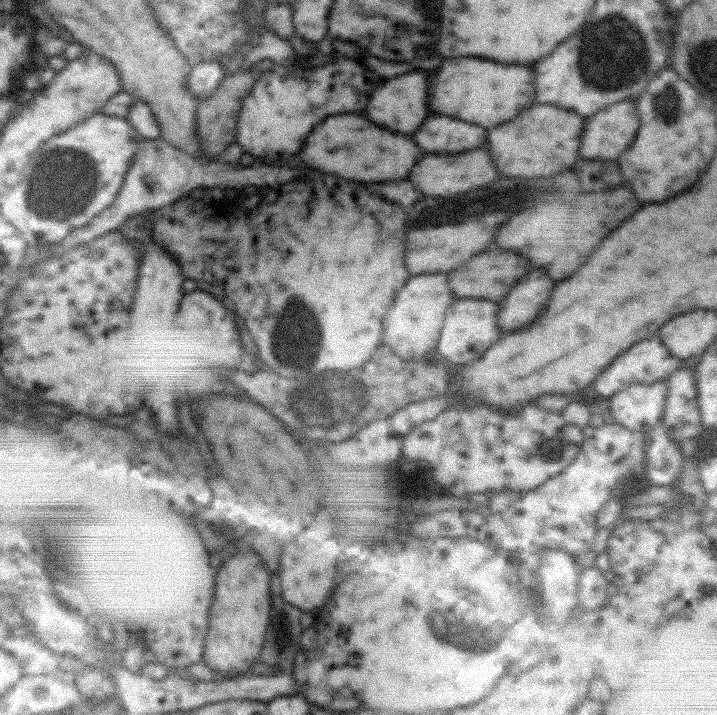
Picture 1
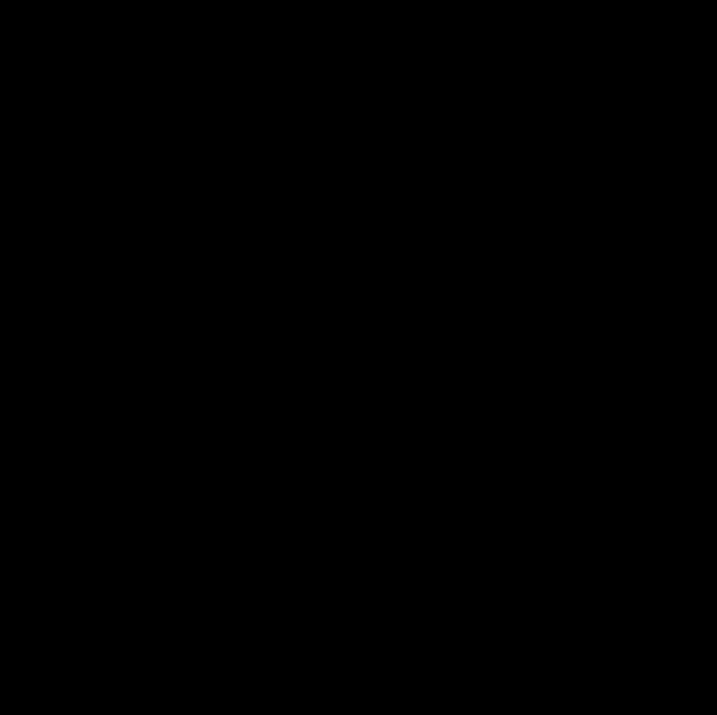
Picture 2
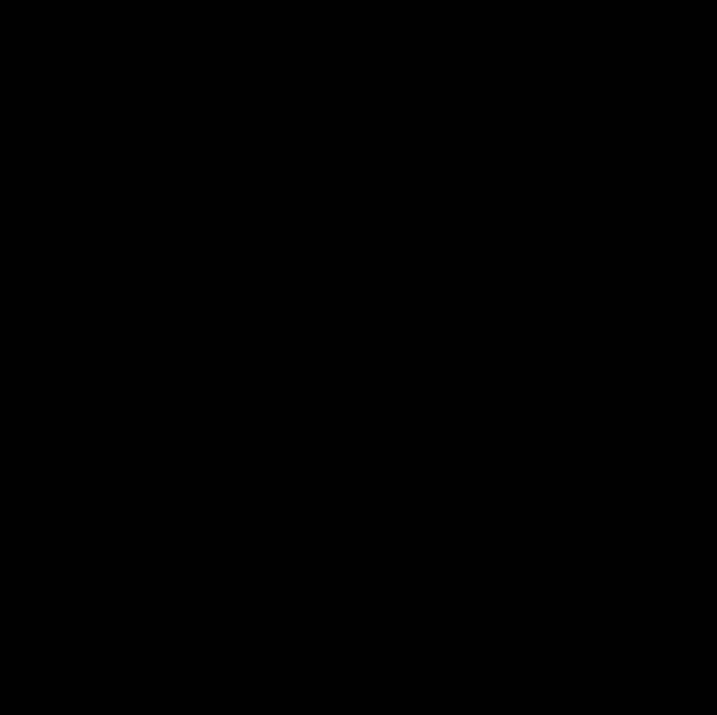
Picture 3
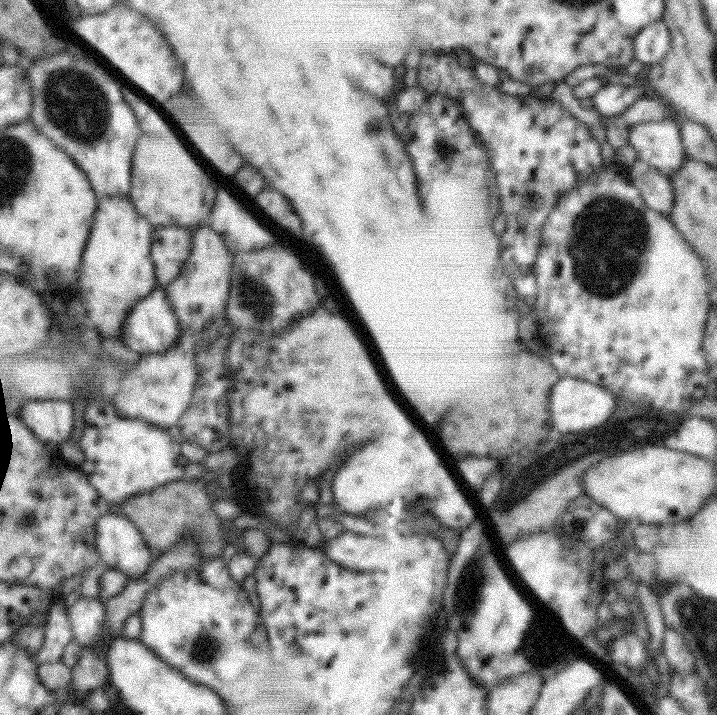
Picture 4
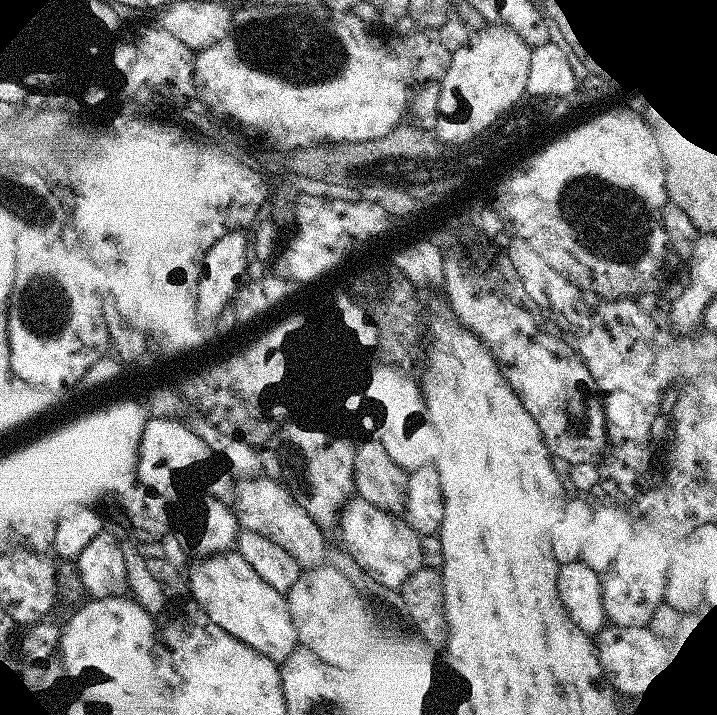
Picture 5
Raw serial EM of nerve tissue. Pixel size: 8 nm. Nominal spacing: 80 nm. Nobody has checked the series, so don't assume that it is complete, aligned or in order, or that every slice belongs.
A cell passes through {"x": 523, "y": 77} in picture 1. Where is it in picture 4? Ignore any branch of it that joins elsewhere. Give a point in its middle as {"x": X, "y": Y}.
{"x": 115, "y": 273}

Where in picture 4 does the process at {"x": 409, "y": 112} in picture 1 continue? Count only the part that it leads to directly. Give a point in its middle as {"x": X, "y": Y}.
{"x": 153, "y": 328}

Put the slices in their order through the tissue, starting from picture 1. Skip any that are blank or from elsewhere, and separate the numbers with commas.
1, 5, 4

